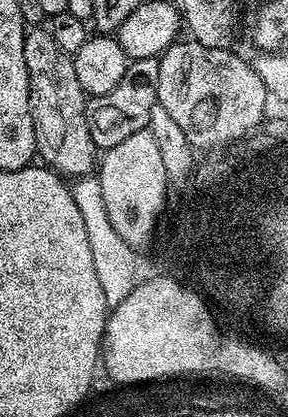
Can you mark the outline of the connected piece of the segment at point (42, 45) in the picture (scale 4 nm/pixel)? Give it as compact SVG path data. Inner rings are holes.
M34 27L24 39L24 63L28 67L30 114L37 156L43 157L47 161L43 162L63 178L87 176L96 165L96 146L88 131L88 94L80 87L80 79L76 79L73 56L56 47L56 42L52 40L52 35L48 35L45 27Z

